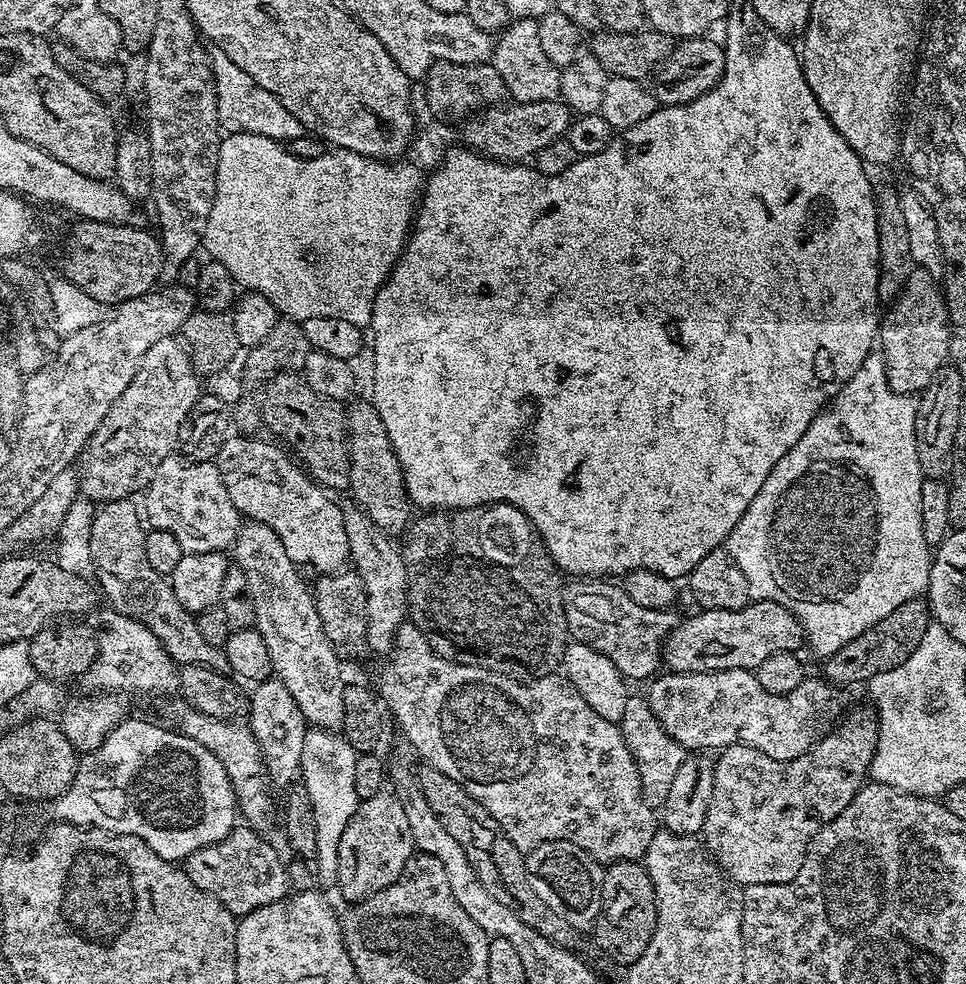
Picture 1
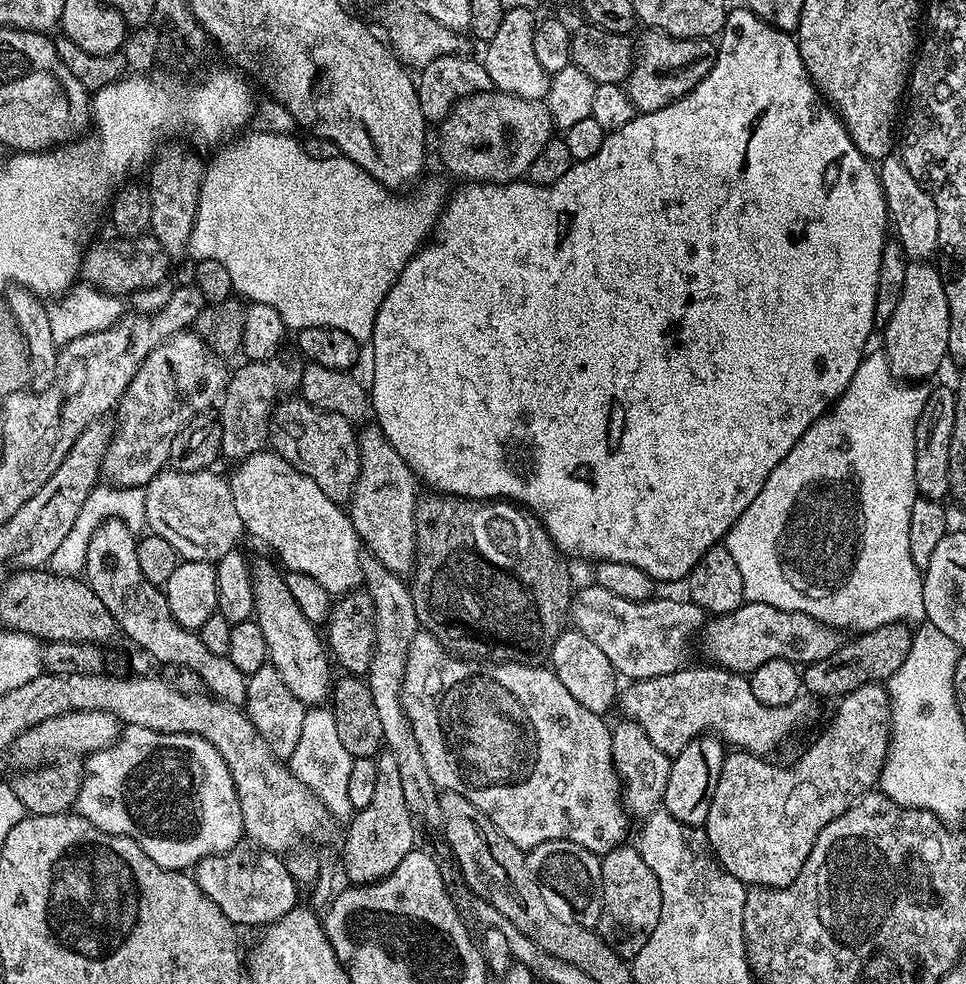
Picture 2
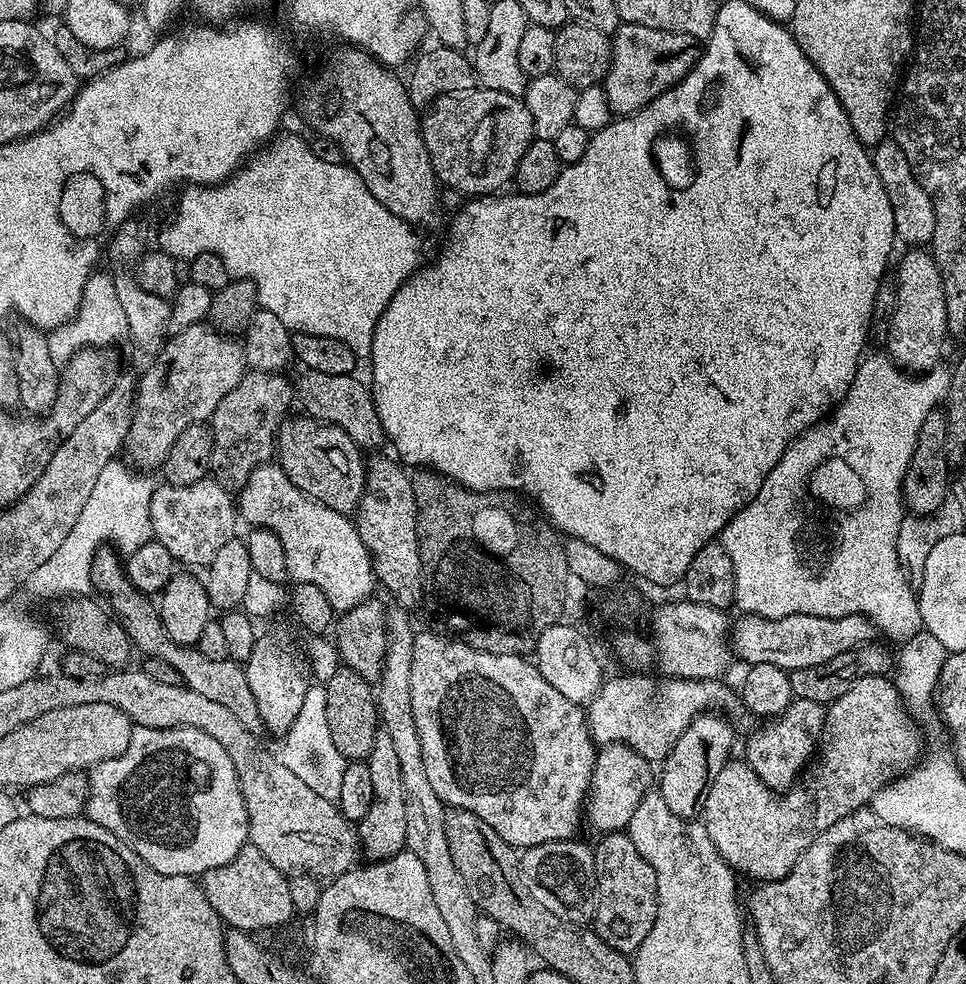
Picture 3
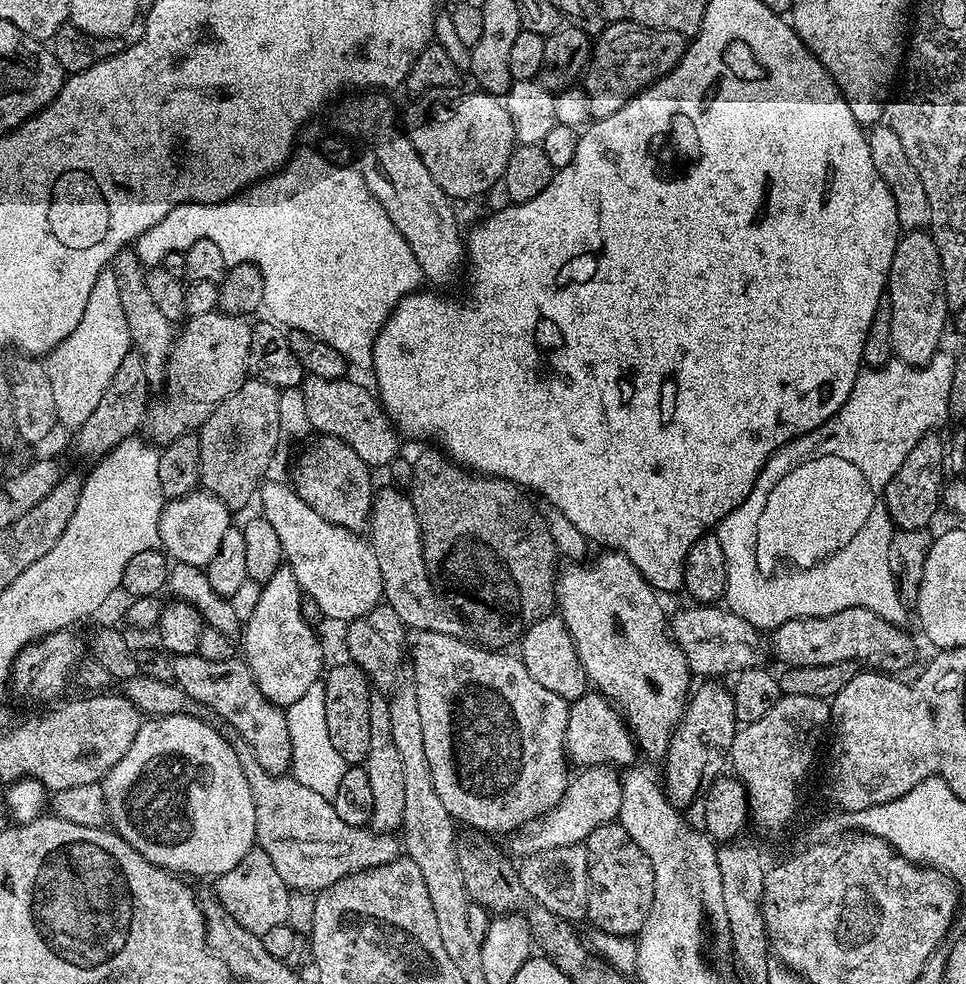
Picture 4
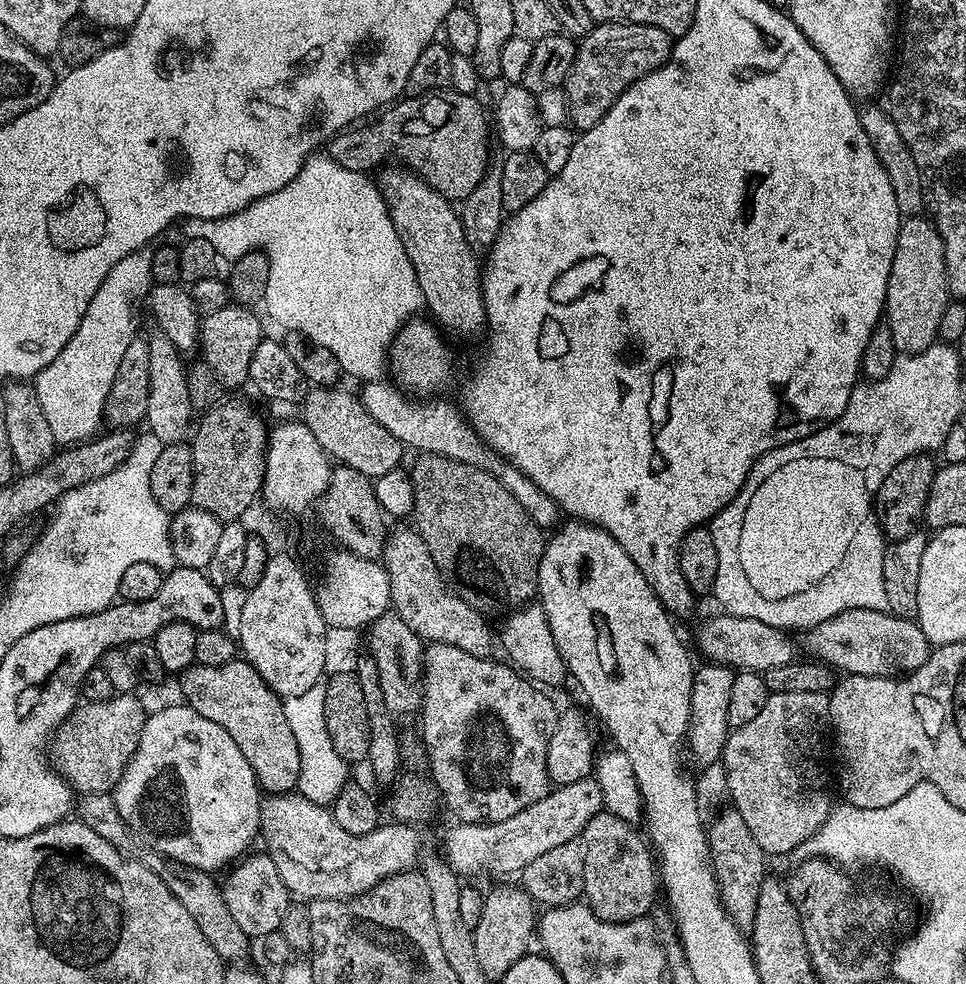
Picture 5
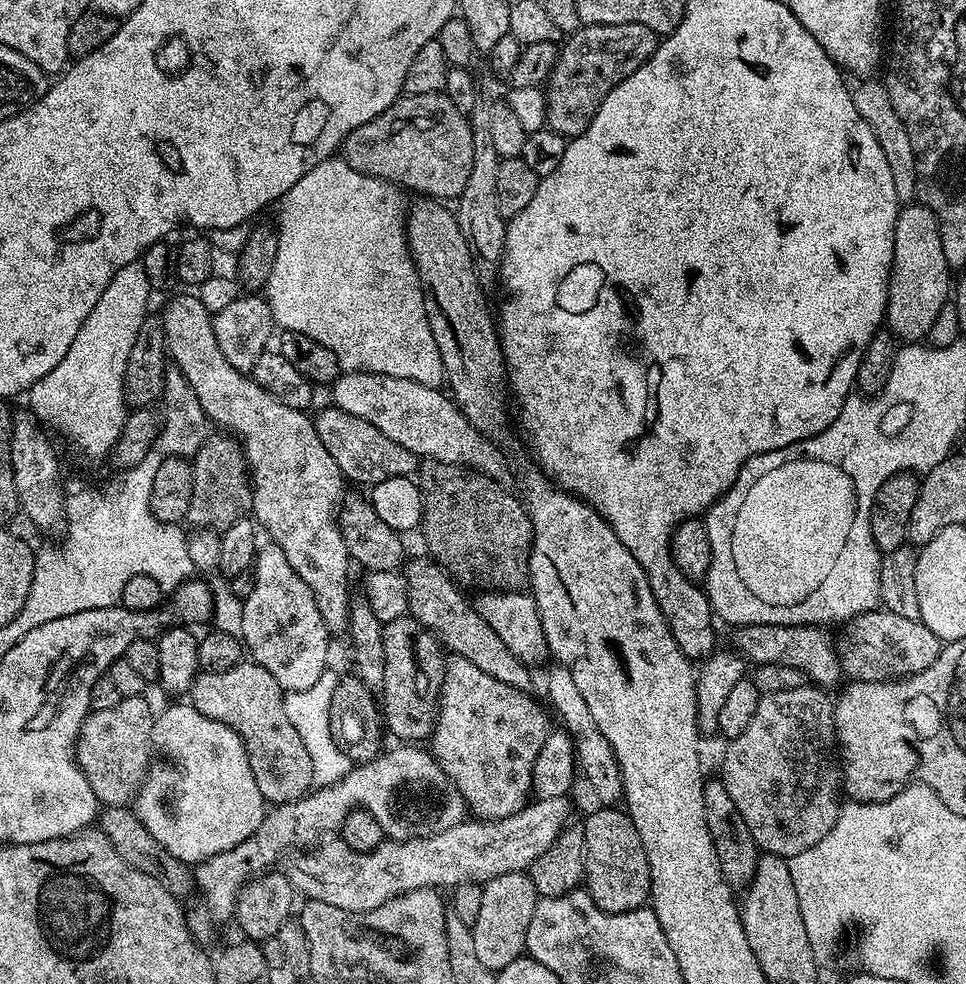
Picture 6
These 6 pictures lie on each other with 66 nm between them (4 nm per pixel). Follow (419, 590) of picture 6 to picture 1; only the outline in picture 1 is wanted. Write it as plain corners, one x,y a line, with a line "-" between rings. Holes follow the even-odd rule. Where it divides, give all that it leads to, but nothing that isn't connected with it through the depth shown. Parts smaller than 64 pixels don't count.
371,399
358,400
349,403
346,408
351,499
382,531
389,534
403,533
410,524
410,501
404,471
398,462
398,454
394,454
394,442
390,442
390,434
386,434
386,422
382,422
382,414
378,414

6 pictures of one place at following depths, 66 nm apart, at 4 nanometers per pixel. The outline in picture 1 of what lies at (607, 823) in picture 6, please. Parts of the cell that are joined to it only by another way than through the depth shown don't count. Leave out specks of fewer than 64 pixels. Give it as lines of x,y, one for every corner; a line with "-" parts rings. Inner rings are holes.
617,860
604,868
602,906
594,925
596,944
616,964
627,966
642,958
642,950
650,946
656,925
656,895
650,874
643,863
634,860

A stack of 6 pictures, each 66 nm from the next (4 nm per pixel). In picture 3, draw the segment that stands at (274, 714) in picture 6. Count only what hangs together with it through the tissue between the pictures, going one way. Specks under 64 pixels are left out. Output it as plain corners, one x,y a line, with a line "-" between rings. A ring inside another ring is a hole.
105,546
97,552
92,563
93,589
106,601
126,634
137,649
144,651
145,657
156,656
162,662
170,662
174,670
178,670
185,688
194,690
194,694
203,694
205,698
214,698
226,710
232,711
234,718
238,718
248,728
256,730
261,727
258,702
254,700
254,693
250,690
250,682
246,682
244,664
231,658
227,660
211,660
202,654
200,649
190,644
175,644
169,636
165,636
164,627
160,621
159,607
153,597
147,592
140,592
130,582
121,557
111,547

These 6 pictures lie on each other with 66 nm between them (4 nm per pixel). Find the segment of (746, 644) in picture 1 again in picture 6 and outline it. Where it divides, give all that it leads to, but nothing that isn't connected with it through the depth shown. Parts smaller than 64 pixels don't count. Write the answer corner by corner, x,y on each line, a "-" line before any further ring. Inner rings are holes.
887,610
864,612
847,621
844,641
838,644
840,667
849,681
899,680
913,676
930,666
938,658
942,641
922,621
901,618

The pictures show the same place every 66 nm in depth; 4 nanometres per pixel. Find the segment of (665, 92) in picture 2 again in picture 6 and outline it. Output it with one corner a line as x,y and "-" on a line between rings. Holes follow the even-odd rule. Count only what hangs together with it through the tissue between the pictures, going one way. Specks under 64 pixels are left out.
589,24
571,33
563,41
564,48
562,44
556,65
548,75
547,127
565,138
582,134
594,114
598,114
598,106
602,106
606,94
641,68
654,54
657,43
657,32
637,24

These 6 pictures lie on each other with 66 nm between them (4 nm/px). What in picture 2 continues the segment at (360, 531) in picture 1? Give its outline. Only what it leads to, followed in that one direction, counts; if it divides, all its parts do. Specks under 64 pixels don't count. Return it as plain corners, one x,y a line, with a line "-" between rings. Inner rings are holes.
371,554
361,555
360,571
363,587
374,602
374,630
376,645
370,658
370,666
366,673
368,689
374,694
374,707
382,725
384,748
394,754
398,762
398,771
402,778
402,790
406,794
408,809
417,817
435,817
440,811
440,797
436,783
426,771
426,761
422,758
422,749
418,746
418,738
414,738
414,730
410,726
410,718
406,718
406,710
402,706
400,691
406,674
408,651
416,632
421,631
420,619
414,610
414,598
411,587
395,572
386,570
382,562
378,562

